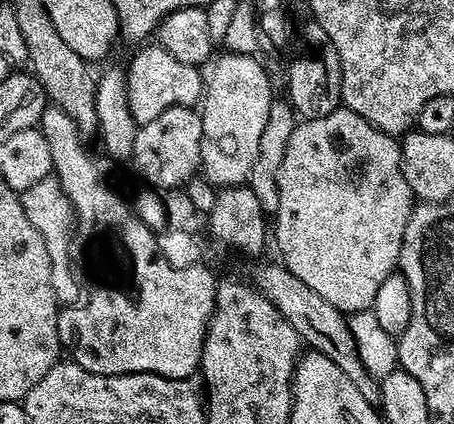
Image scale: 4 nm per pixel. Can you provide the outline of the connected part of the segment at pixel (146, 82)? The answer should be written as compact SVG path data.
M147 44L131 58L131 63L126 63L127 72L127 99L129 100L129 112L133 112L133 120L136 126L149 124L149 120L161 116L165 108L174 106L194 107L203 97L205 78L200 67L181 64L165 48L158 44Z

